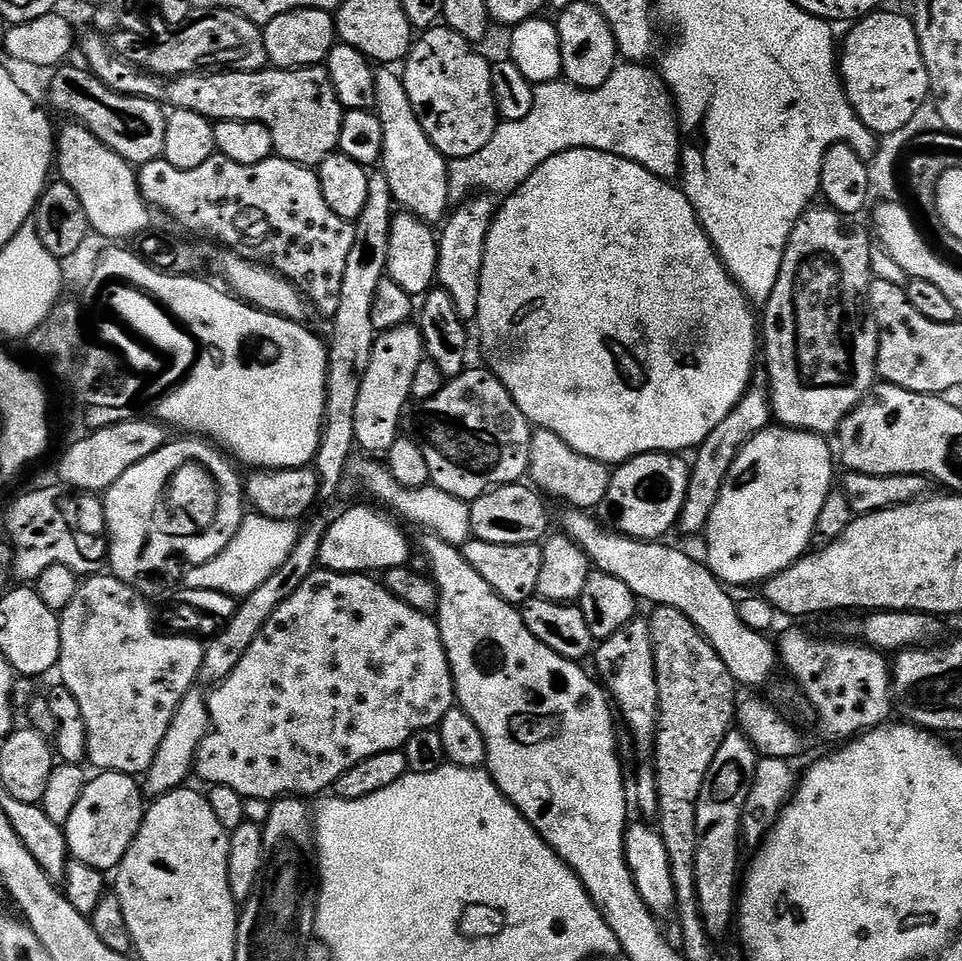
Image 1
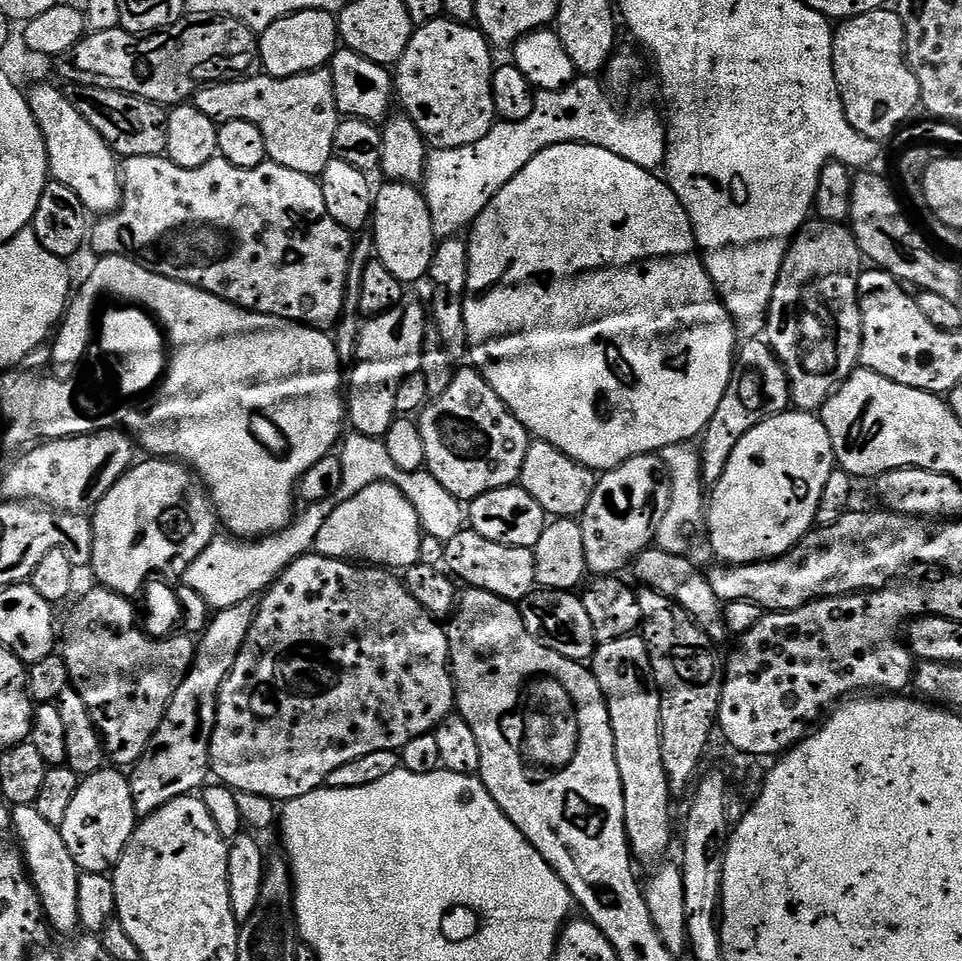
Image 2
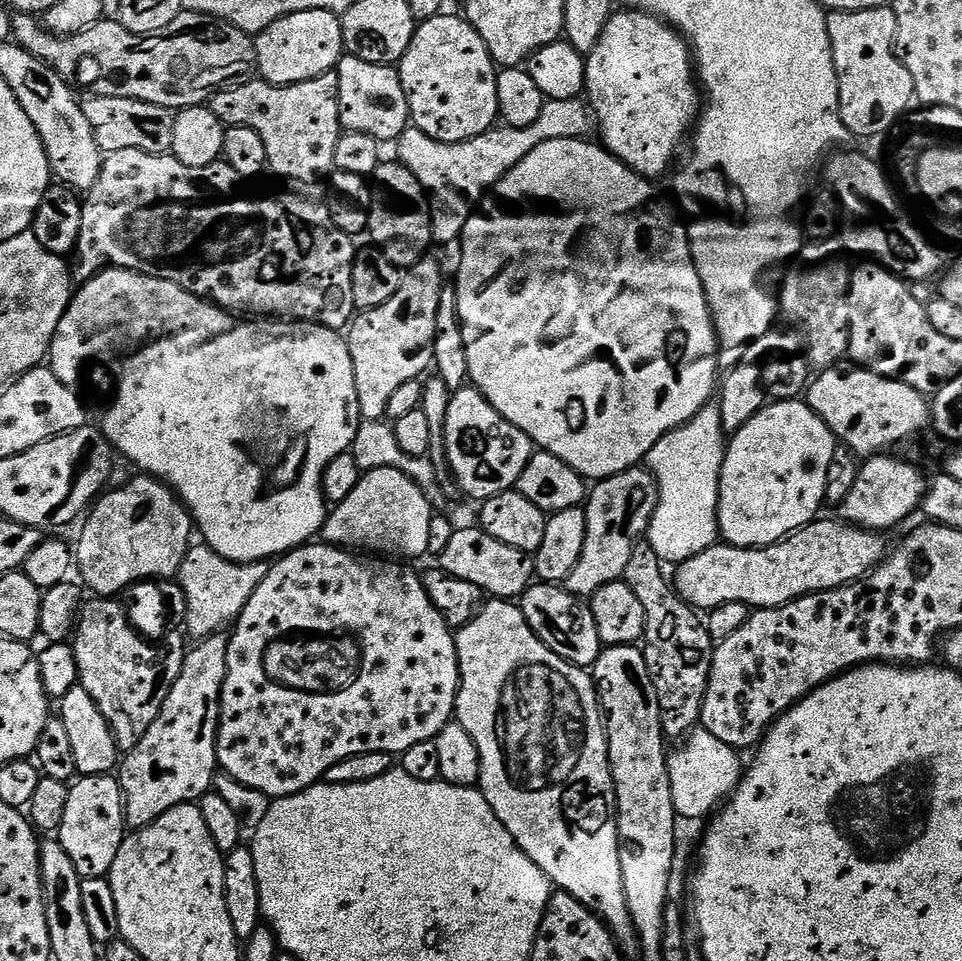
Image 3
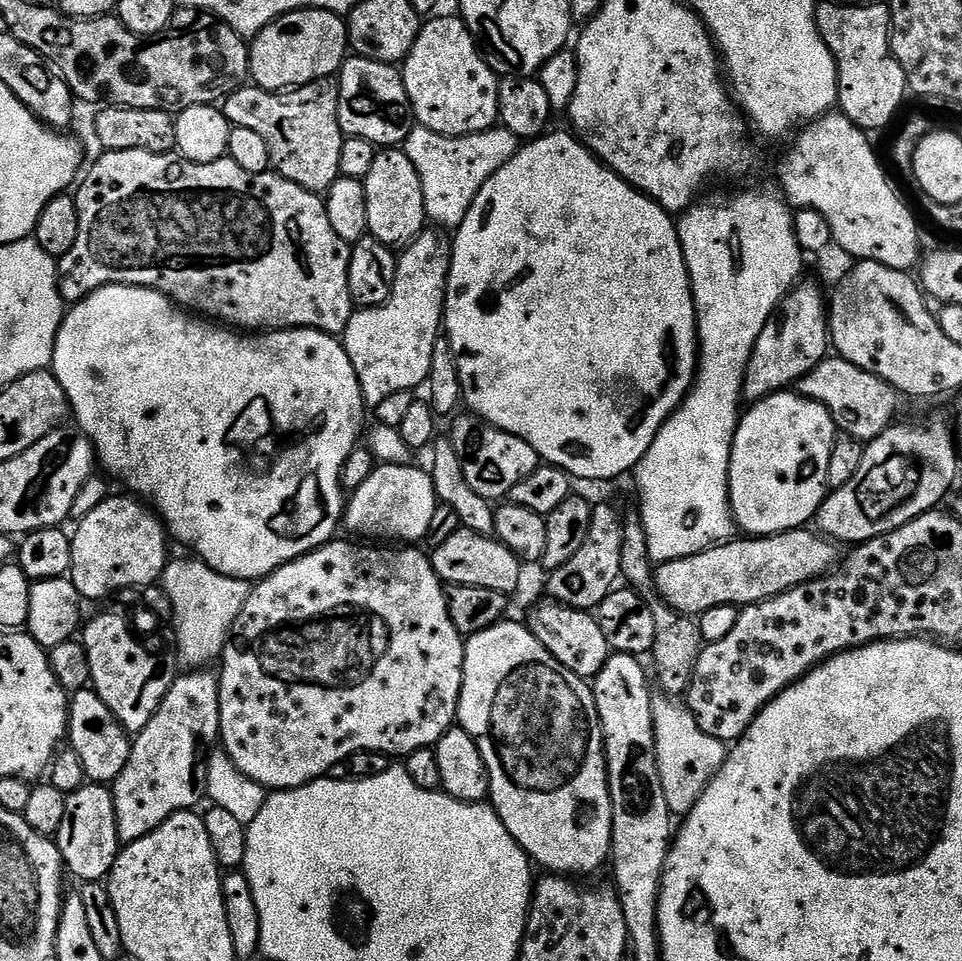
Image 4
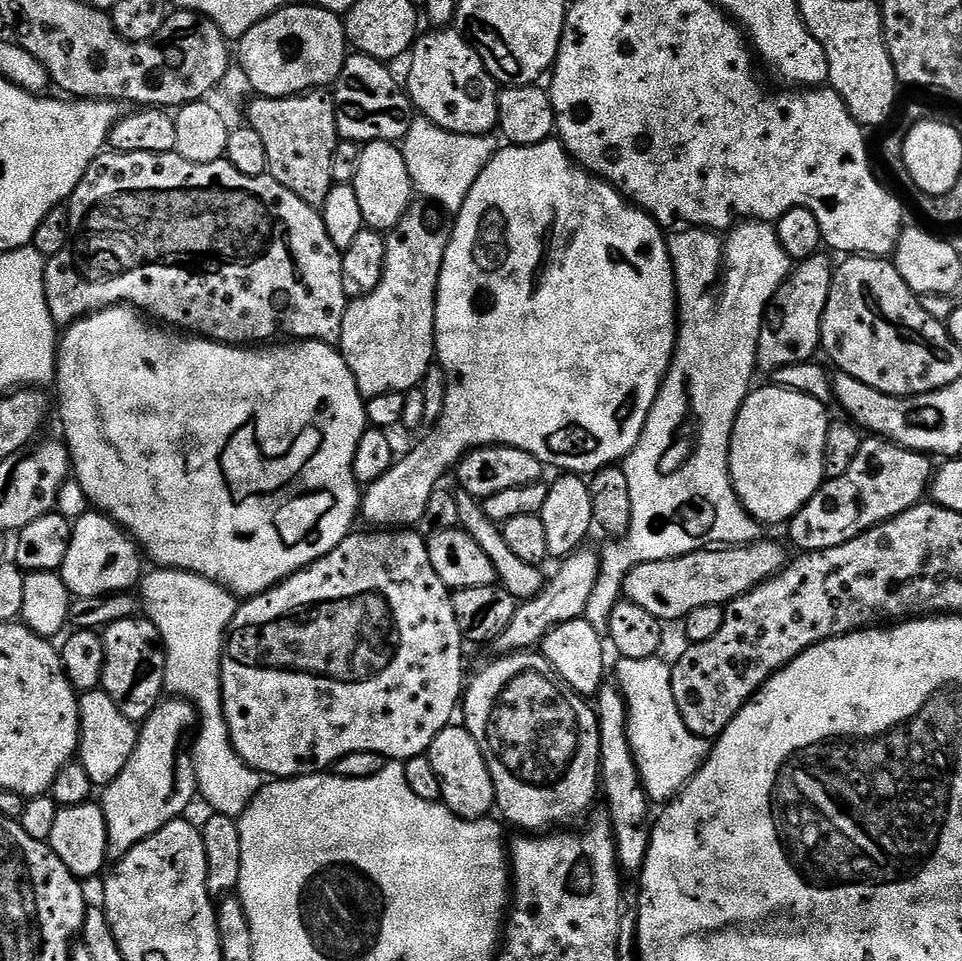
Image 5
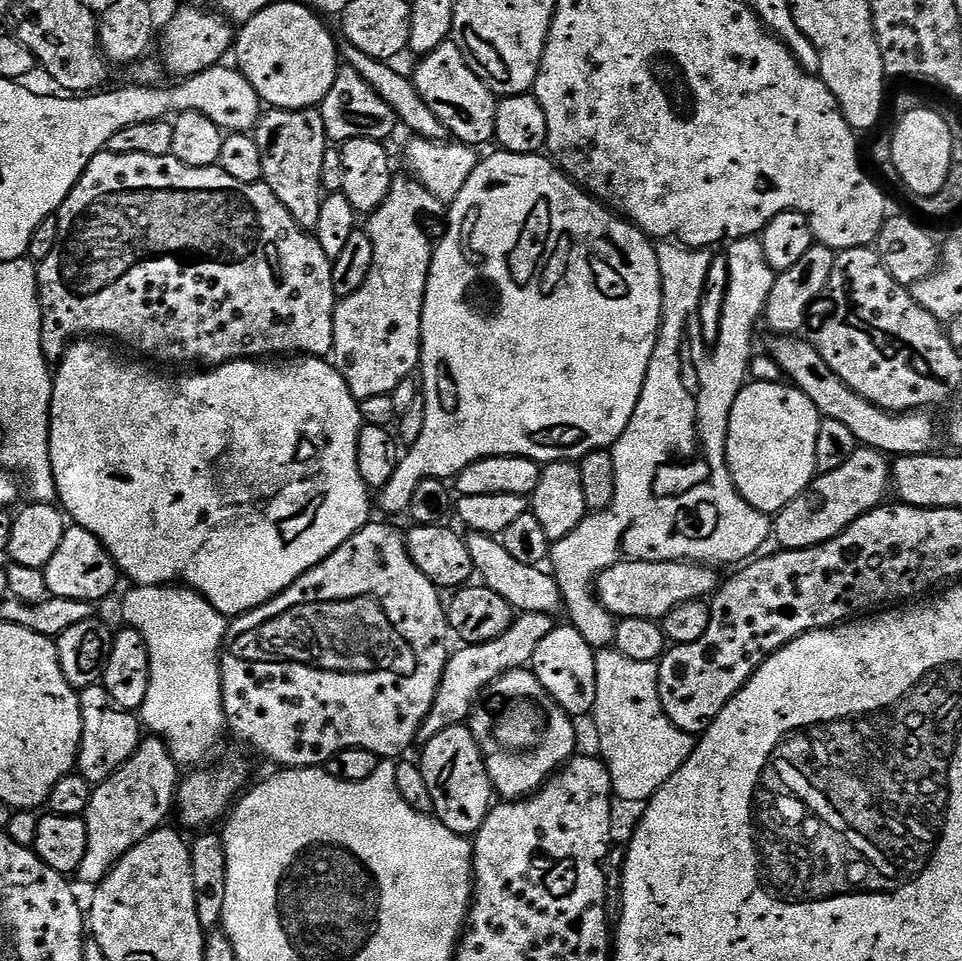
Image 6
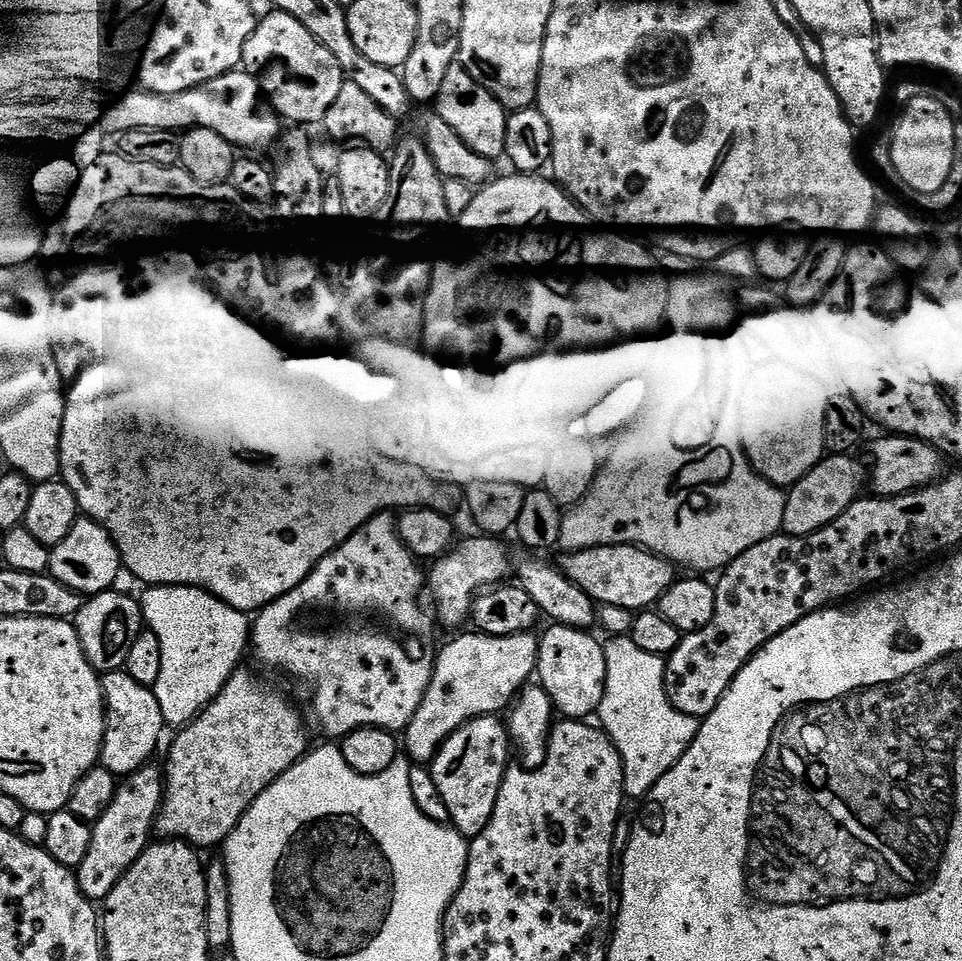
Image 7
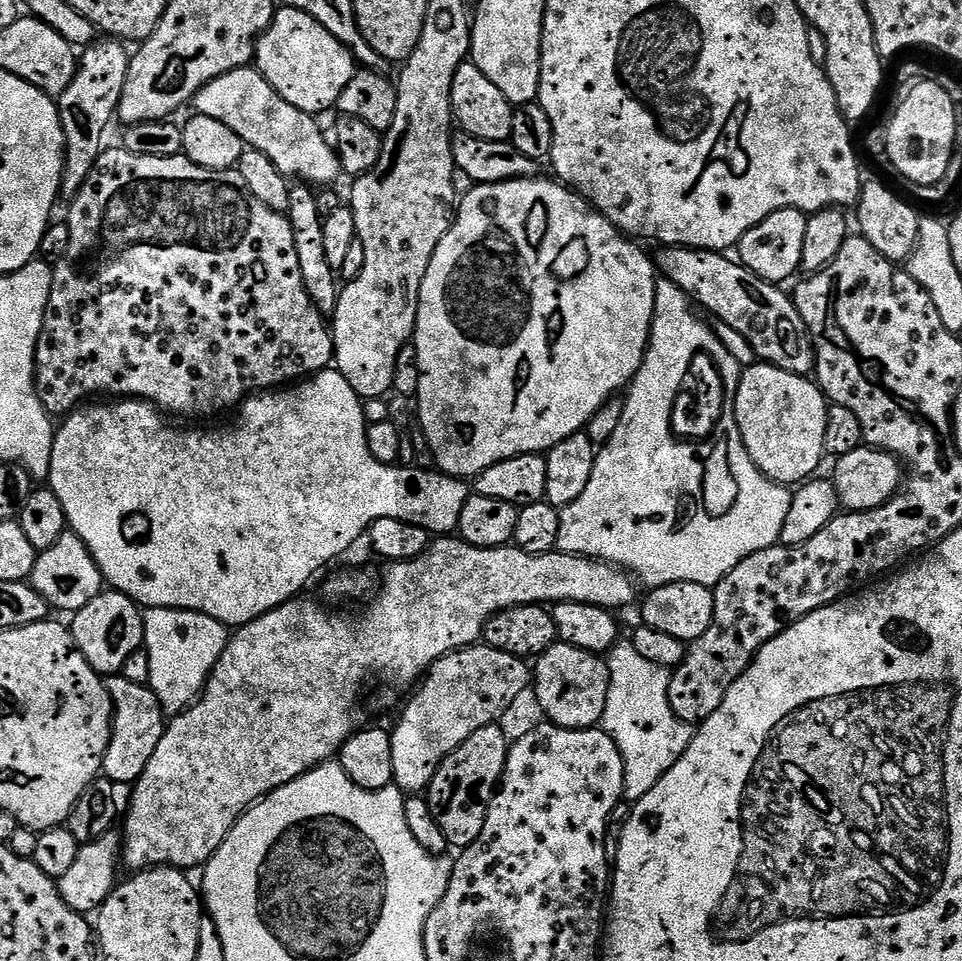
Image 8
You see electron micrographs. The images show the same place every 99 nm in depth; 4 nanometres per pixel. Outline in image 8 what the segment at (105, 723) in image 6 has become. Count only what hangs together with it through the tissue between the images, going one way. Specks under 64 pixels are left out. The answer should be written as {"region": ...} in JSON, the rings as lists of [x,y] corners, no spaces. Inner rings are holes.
{"region":[[[122,674],[107,677],[108,693],[112,699],[112,737],[104,755],[102,776],[117,786],[131,786],[146,770],[146,762],[150,762],[154,750],[158,750],[158,742],[162,742],[162,734],[166,727],[166,717],[158,698],[147,684],[130,682]]]}

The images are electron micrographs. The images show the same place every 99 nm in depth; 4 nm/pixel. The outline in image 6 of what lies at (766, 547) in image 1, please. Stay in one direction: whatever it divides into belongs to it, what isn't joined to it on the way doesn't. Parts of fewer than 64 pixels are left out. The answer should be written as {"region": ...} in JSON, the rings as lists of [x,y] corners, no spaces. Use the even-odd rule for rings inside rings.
{"region":[[[748,382],[740,389],[732,407],[728,423],[728,469],[740,495],[748,504],[765,514],[775,514],[802,494],[816,479],[816,455],[818,454],[818,430],[822,417],[816,403],[788,382]]]}

